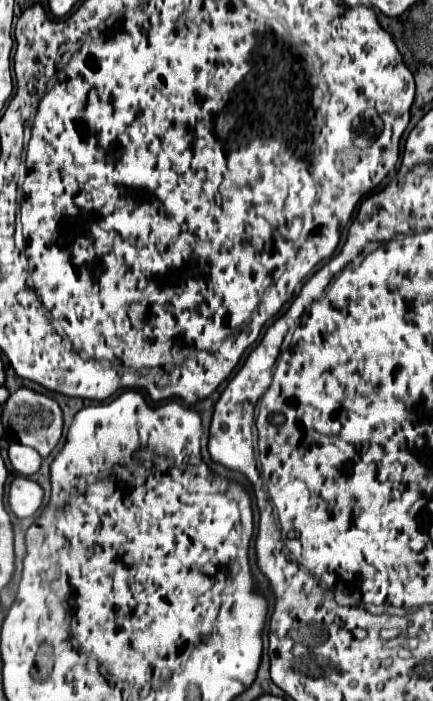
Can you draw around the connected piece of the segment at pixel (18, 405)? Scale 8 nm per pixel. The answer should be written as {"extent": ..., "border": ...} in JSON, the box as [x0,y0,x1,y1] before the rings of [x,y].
{"extent":[2,387,62,457],"border":[[[22,387],[14,391],[2,405],[2,425],[4,431],[12,437],[12,441],[28,445],[36,449],[42,457],[48,457],[62,437],[62,411],[54,399]]]}

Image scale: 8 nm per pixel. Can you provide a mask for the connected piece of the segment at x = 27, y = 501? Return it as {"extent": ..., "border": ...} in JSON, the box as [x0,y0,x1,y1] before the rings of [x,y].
{"extent":[8,477,44,517],"border":[[[14,477],[8,491],[8,505],[16,517],[32,517],[42,505],[44,491],[28,477]]]}

